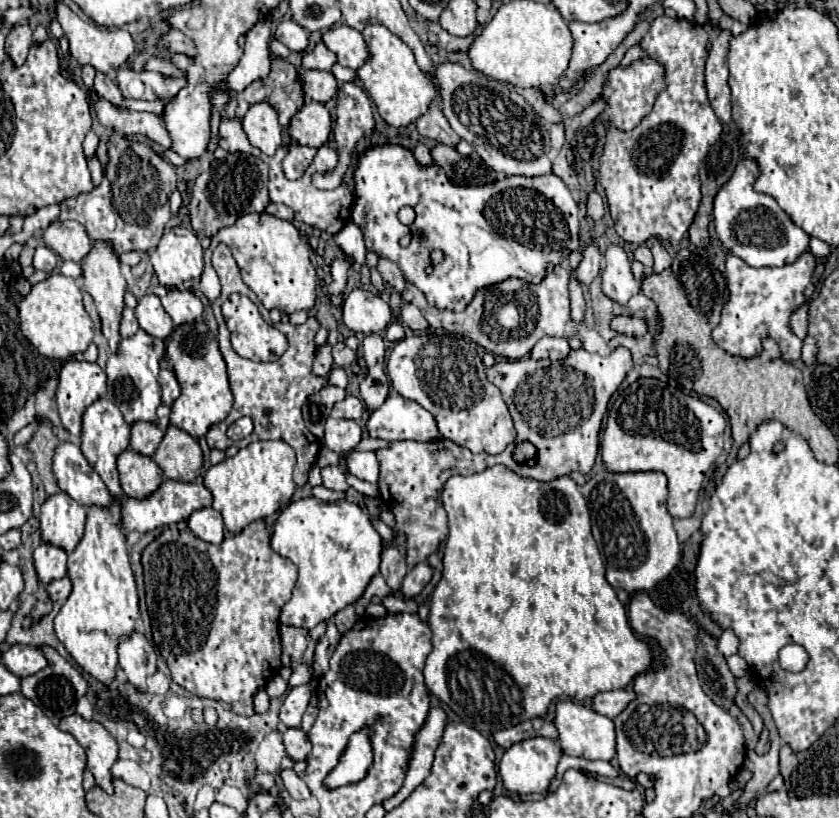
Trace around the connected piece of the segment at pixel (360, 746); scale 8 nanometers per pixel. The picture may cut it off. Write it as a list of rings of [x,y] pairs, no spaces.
[[[366,731],[354,733],[348,741],[344,755],[340,757],[338,767],[326,777],[324,785],[328,789],[334,789],[340,785],[356,783],[366,777],[370,765],[372,765],[372,749],[370,749],[370,741],[368,741],[368,733]]]

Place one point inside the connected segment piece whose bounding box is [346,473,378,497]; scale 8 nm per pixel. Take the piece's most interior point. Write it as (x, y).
(365, 488)

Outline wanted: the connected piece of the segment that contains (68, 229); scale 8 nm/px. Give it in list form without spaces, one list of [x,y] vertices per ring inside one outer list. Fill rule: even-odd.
[[[54,221],[44,233],[46,245],[56,251],[64,261],[76,261],[80,263],[90,253],[90,239],[84,231],[84,227],[76,221]]]

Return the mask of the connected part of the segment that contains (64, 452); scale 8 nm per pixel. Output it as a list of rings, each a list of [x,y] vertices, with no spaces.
[[[62,441],[54,451],[54,477],[58,487],[68,493],[74,501],[90,507],[106,507],[112,503],[112,497],[102,483],[100,475],[88,465],[78,445]]]

